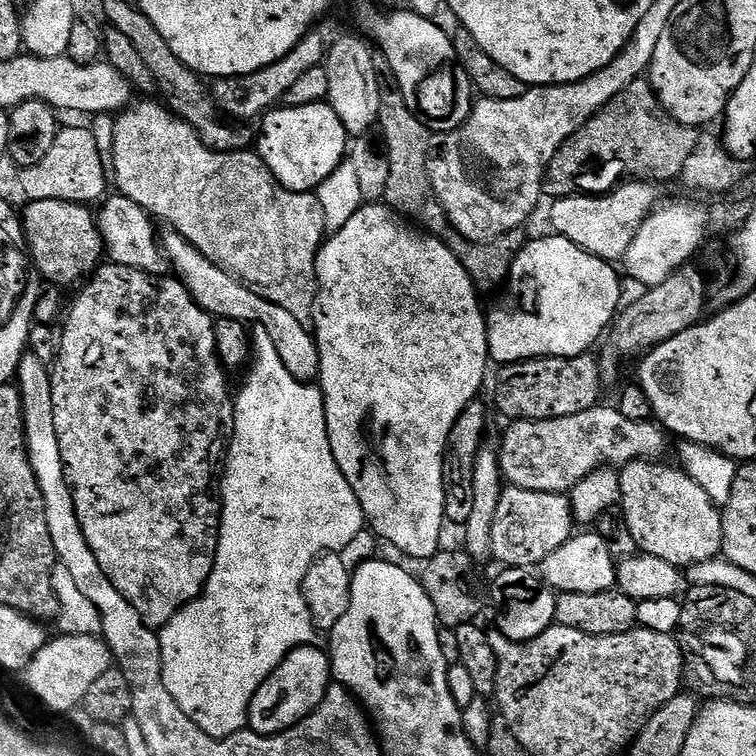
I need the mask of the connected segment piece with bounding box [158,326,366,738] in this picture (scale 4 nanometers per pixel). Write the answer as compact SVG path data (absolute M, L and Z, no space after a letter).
M263 326L257 327L254 332L254 355L250 360L250 369L252 373L244 380L244 385L238 388L238 391L234 396L234 403L236 406L236 413L234 414L234 426L230 429L230 443L228 445L228 455L226 457L226 463L222 468L222 507L220 509L220 541L218 542L218 550L216 551L216 565L214 570L210 574L208 584L204 587L204 591L200 593L200 597L197 600L192 600L185 606L185 608L179 608L174 614L174 618L170 618L170 622L165 628L159 629L158 635L160 637L160 645L162 646L162 678L166 682L166 690L170 690L170 698L174 698L174 702L178 702L178 706L182 706L184 713L189 716L199 728L202 729L206 734L211 736L226 737L233 736L235 732L245 731L246 725L248 724L248 707L252 704L254 694L262 686L262 682L266 682L266 678L270 678L270 674L275 668L279 666L285 658L296 648L307 648L317 643L316 636L318 637L318 630L314 626L314 622L310 618L310 610L306 606L306 598L304 597L304 579L306 574L310 570L310 566L315 562L319 556L328 554L336 554L341 550L340 548L348 548L356 539L360 536L360 531L365 531L366 521L364 519L364 511L362 506L358 502L358 494L354 494L354 490L350 486L350 482L346 482L346 474L342 474L342 470L338 466L338 462L334 458L334 450L330 446L330 434L328 433L328 427L326 426L326 406L324 405L324 393L320 391L319 387L315 383L305 382L294 378L294 374L290 374L290 370L286 370L285 363L282 362L281 355L278 354L277 347L274 346L273 339L270 338L270 334L266 334L266 330Z

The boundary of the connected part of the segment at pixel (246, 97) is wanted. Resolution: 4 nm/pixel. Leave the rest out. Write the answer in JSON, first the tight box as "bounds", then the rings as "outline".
{"bounds":[210,30,329,122],"outline":[[[319,30],[313,31],[300,40],[298,46],[294,46],[294,50],[290,54],[286,54],[268,68],[263,68],[261,72],[251,72],[245,76],[217,79],[211,85],[210,91],[215,96],[217,104],[220,105],[221,113],[228,115],[229,112],[233,116],[229,117],[236,122],[252,122],[248,120],[254,119],[255,116],[263,117],[277,107],[283,101],[284,95],[297,85],[301,78],[310,74],[310,70],[321,67],[325,63],[329,47],[329,41],[324,41],[323,34]]]}

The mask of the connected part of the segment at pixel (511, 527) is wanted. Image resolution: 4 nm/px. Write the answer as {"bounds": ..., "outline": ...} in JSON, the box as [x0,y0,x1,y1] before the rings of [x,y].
{"bounds":[492,487,574,568],"outline":[[[505,487],[498,502],[498,514],[492,523],[492,551],[493,557],[501,560],[501,565],[510,568],[531,568],[543,565],[544,560],[554,550],[558,550],[574,535],[574,519],[572,517],[572,502],[567,495],[558,492],[535,492],[521,488]]]}

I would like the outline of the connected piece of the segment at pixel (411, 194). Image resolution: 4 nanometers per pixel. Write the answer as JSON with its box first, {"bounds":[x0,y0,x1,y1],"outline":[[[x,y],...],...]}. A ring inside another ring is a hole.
{"bounds":[379,87,526,294],"outline":[[[385,87],[380,93],[380,119],[379,127],[384,127],[384,144],[388,165],[390,166],[390,182],[386,186],[386,194],[383,203],[389,208],[399,212],[405,220],[415,227],[425,231],[430,236],[436,236],[443,240],[450,250],[456,252],[456,257],[464,263],[470,278],[475,282],[481,293],[487,294],[491,288],[496,288],[507,281],[512,264],[516,256],[524,249],[526,236],[523,231],[509,232],[501,236],[499,240],[476,244],[473,240],[466,239],[458,229],[450,222],[442,202],[436,196],[434,186],[430,182],[428,173],[428,157],[430,155],[430,129],[424,121],[409,110],[404,101],[404,95],[395,87]],[[388,147],[388,148],[387,148]]]}

